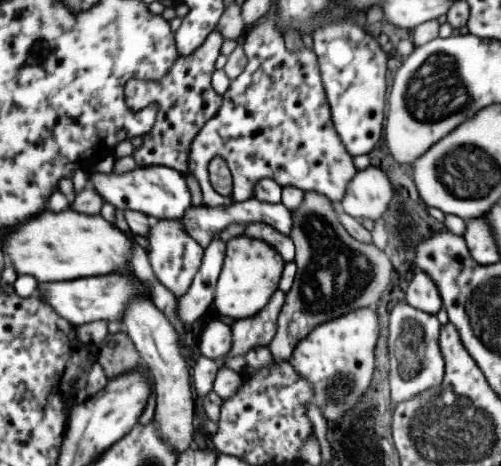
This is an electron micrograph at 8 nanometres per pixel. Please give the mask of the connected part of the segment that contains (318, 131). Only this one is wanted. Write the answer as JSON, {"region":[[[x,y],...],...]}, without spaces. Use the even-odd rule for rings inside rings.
{"region":[[[261,17],[256,25],[254,25],[250,31],[244,32],[242,37],[239,39],[239,52],[246,57],[246,65],[242,70],[242,73],[238,74],[233,80],[230,80],[227,90],[221,95],[221,104],[218,111],[214,114],[212,119],[206,121],[204,125],[196,132],[191,144],[189,145],[189,150],[187,153],[187,172],[186,174],[192,175],[194,179],[198,182],[201,191],[201,205],[206,207],[228,207],[231,203],[238,203],[239,201],[246,201],[253,197],[253,189],[255,183],[258,180],[270,179],[274,180],[280,187],[284,186],[294,186],[301,189],[303,192],[313,191],[316,193],[321,193],[326,196],[330,201],[338,204],[338,202],[344,197],[348,182],[357,173],[354,169],[354,164],[352,161],[353,156],[351,156],[343,143],[340,141],[336,130],[333,128],[333,123],[331,120],[330,108],[325,98],[325,93],[322,87],[321,77],[319,74],[319,67],[317,64],[317,57],[314,55],[312,50],[308,50],[302,46],[298,52],[288,52],[284,48],[284,42],[282,34],[279,31],[278,24],[276,24],[276,19],[274,17]],[[212,158],[222,158],[226,165],[229,173],[231,174],[231,192],[227,195],[220,195],[216,193],[209,182],[209,171],[208,165]]]}

